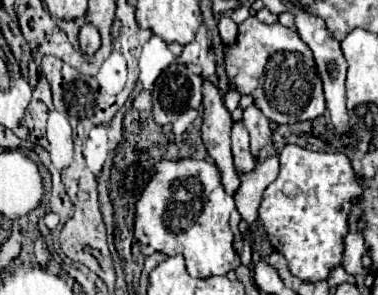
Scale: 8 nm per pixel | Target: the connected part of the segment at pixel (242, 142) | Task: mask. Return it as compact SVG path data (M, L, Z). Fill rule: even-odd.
M237 122L233 126L239 126L239 128L233 128L233 134L231 134L231 140L233 140L233 146L235 146L235 164L241 170L245 170L245 164L243 164L243 158L251 160L251 150L249 150L249 132L245 132L243 128L243 122Z

